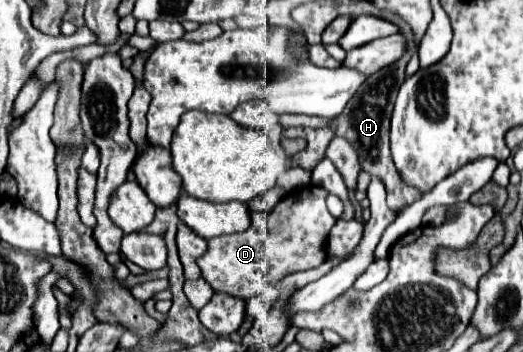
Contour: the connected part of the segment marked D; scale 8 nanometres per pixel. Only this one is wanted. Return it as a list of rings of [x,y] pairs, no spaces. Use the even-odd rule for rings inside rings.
[[[305,186],[305,188],[301,188],[301,190],[293,190],[293,192],[289,192],[289,194],[277,204],[277,208],[273,208],[273,212],[269,212],[269,214],[265,214],[265,212],[251,212],[253,222],[251,222],[251,228],[249,228],[249,230],[245,230],[245,232],[241,232],[241,234],[229,234],[229,236],[211,238],[211,240],[209,240],[209,250],[207,250],[207,254],[201,256],[201,260],[197,260],[197,262],[199,262],[199,268],[201,268],[201,272],[203,272],[203,278],[211,284],[211,288],[213,288],[215,292],[225,292],[225,294],[231,294],[231,296],[249,300],[251,296],[261,294],[267,286],[275,286],[275,284],[277,284],[283,276],[287,276],[287,274],[293,274],[293,272],[299,272],[299,270],[309,270],[309,268],[319,266],[319,264],[325,260],[325,256],[327,256],[327,236],[329,236],[329,230],[331,230],[333,224],[337,222],[337,220],[329,214],[329,210],[327,210],[327,206],[325,206],[327,196],[329,196],[329,192],[327,192],[325,188],[321,188],[321,186]]]

